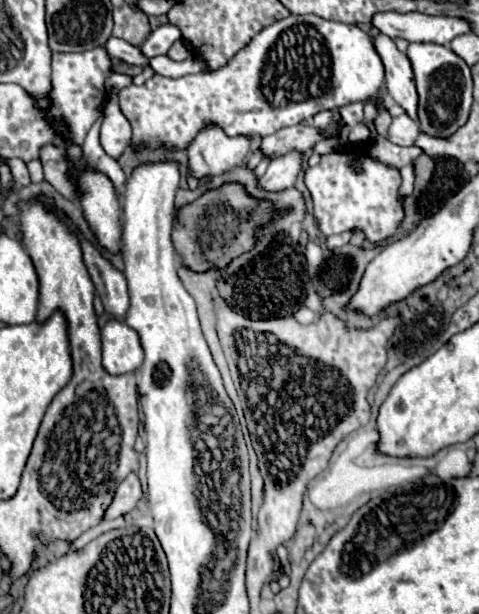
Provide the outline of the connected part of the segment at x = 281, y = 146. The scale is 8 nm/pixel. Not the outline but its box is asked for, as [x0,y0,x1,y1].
[260,124,322,160]

